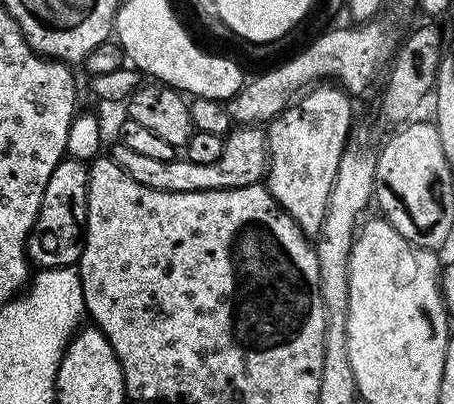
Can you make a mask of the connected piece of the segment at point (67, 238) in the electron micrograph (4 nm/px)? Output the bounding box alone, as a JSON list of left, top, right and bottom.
[28,159,88,269]

